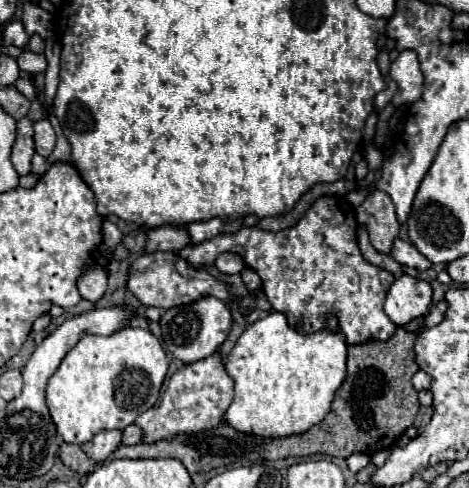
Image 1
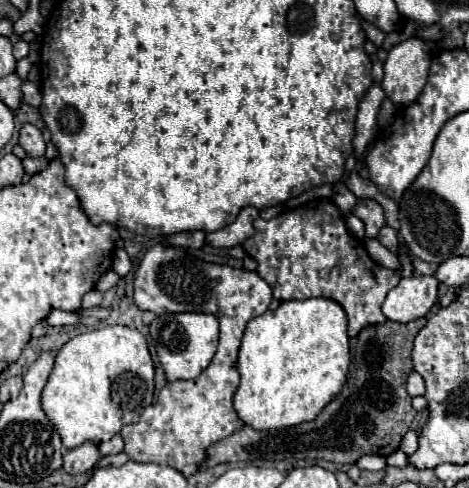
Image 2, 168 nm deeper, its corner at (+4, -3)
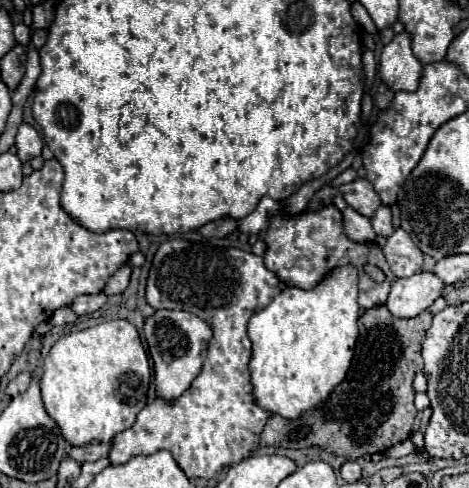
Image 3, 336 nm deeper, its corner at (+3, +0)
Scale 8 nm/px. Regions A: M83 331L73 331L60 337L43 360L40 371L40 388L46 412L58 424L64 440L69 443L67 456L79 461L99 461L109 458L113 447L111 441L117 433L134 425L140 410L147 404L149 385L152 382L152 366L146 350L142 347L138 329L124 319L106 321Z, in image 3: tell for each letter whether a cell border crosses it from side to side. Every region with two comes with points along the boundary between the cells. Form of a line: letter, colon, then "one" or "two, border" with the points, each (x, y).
A: two, border (110, 442), (95, 441), (70, 447)

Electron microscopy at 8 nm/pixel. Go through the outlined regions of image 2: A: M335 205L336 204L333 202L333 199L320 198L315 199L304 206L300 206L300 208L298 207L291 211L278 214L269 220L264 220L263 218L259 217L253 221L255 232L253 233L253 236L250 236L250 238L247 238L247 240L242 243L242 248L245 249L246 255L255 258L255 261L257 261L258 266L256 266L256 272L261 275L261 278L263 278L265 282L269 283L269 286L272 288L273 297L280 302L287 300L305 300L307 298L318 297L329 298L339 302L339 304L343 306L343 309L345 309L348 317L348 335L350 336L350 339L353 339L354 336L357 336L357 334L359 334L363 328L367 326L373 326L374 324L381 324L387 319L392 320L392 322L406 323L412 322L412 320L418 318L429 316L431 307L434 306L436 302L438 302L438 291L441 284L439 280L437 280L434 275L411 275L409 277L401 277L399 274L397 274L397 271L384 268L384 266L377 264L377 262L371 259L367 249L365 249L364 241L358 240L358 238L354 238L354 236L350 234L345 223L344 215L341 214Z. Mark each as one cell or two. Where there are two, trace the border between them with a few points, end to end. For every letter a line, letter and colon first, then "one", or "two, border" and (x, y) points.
A: two, border (402, 277), (386, 294), (382, 302), (381, 310), (387, 318)

